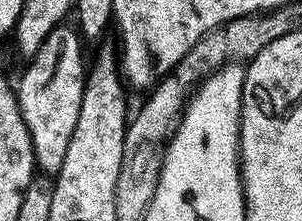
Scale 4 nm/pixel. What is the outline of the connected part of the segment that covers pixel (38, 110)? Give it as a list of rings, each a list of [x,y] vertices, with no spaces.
[[[70,25],[53,28],[53,32],[45,36],[45,44],[37,48],[37,56],[24,65],[27,67],[19,78],[19,86],[17,82],[19,111],[25,120],[25,128],[29,128],[35,165],[47,176],[58,174],[61,164],[65,164],[65,152],[69,152],[69,140],[73,140],[73,128],[77,128],[77,115],[81,113],[85,46],[78,29]]]

